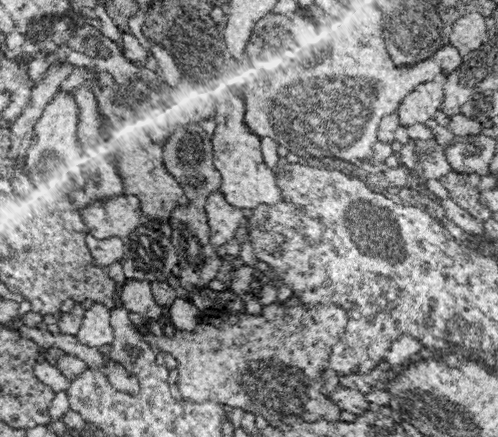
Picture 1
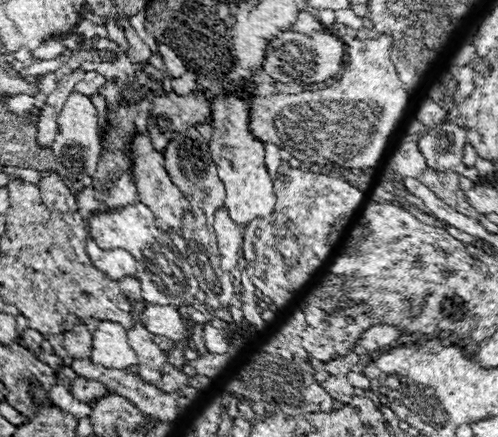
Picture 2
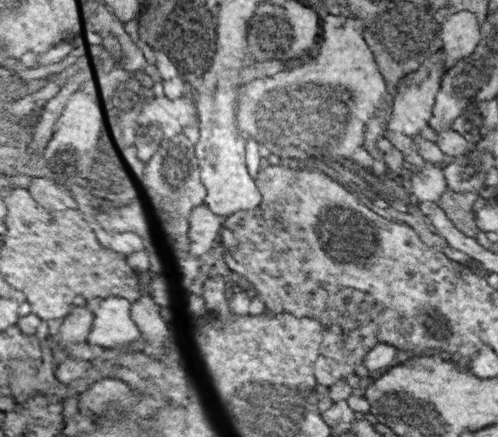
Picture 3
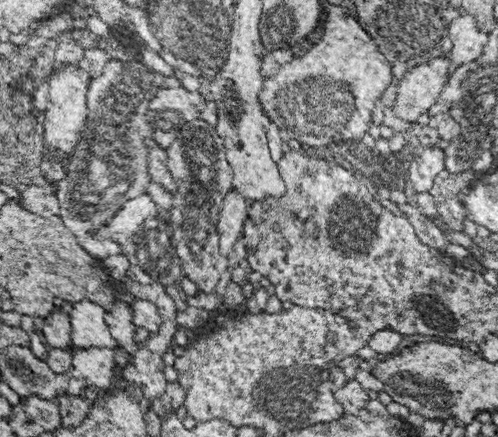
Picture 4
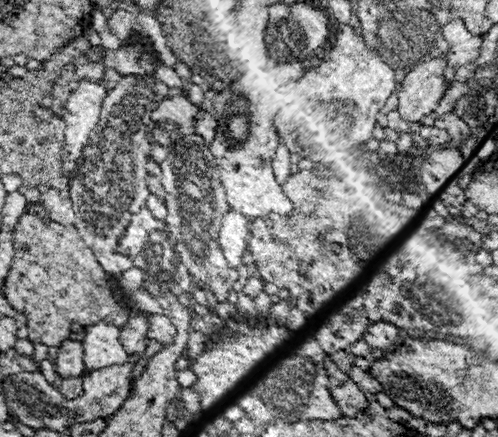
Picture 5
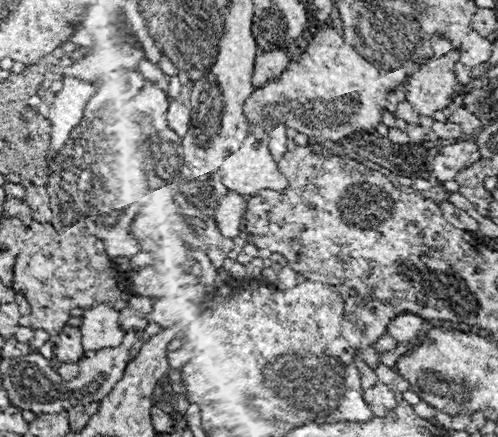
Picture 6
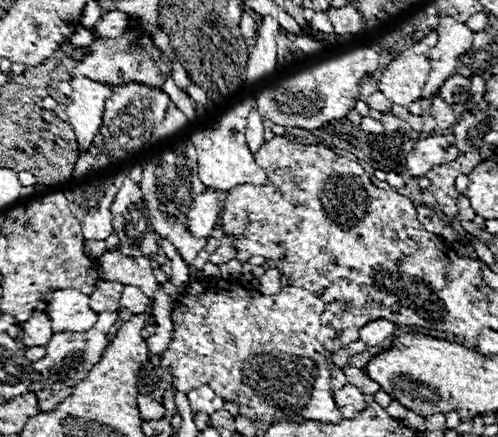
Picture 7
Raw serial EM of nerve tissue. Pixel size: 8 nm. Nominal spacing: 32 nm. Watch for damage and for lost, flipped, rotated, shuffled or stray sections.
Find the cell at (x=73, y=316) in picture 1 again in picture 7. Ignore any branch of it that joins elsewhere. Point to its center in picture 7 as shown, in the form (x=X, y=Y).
(x=37, y=332)

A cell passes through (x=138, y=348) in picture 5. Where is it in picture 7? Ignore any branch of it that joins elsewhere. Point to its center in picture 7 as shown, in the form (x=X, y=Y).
(x=107, y=295)

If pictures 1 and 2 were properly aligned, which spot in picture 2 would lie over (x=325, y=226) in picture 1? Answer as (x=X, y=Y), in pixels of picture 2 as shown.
(x=304, y=244)

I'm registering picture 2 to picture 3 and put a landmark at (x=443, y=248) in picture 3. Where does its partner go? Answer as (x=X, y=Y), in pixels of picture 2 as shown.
(x=447, y=229)

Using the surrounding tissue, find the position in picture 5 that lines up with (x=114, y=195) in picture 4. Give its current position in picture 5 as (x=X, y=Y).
(x=120, y=207)

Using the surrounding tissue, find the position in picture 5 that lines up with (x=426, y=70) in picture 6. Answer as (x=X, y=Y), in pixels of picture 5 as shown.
(x=414, y=76)

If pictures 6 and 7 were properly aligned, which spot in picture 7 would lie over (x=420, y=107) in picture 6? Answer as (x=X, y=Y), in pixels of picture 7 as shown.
(x=395, y=98)

